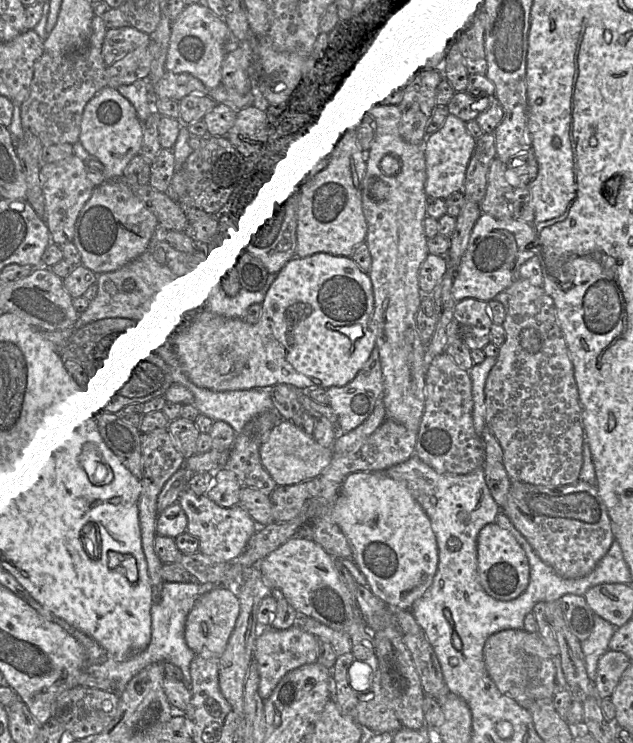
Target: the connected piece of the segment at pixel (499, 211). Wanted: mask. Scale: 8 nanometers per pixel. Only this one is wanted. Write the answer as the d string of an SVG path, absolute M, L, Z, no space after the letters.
M497 157L491 161L486 193L480 203L483 213L500 220L513 218L510 203L506 198L506 192L512 189L506 179L506 170L510 164L510 161L505 164Z

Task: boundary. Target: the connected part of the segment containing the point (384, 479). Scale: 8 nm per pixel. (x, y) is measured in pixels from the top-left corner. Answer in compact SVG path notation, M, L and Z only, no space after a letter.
M354 472L349 474L342 483L340 494L333 509L333 519L346 536L352 551L353 560L366 577L371 591L393 609L411 610L414 602L421 598L433 582L438 568L438 548L431 528L430 520L421 505L415 500L403 481L395 480L385 472Z

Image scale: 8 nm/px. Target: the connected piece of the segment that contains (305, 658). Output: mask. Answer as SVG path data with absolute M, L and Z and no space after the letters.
M294 624L288 629L275 629L271 626L262 628L255 642L254 659L260 675L259 693L268 699L280 680L289 672L305 664L317 662L319 657L318 639L315 635Z

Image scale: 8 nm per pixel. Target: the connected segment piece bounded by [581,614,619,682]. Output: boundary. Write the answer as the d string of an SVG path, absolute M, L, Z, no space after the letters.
M594 614L594 625L591 634L581 642L586 670L589 679L594 682L597 675L597 665L601 656L609 650L609 642L616 629L610 622Z

